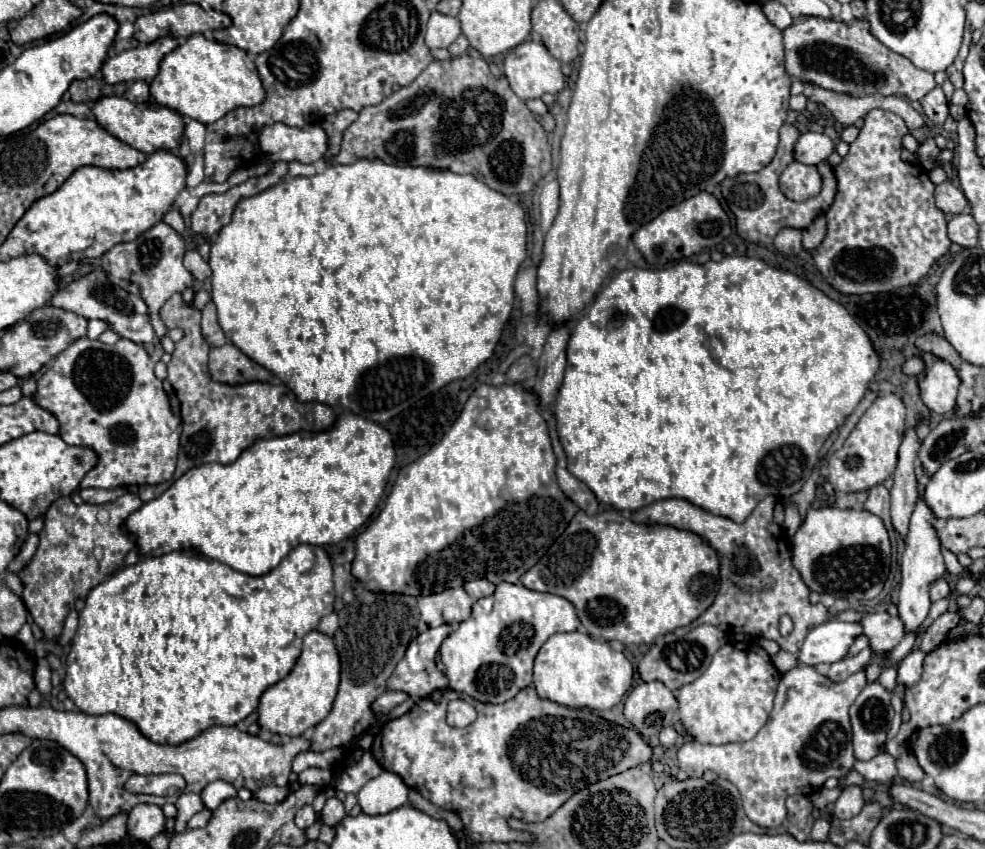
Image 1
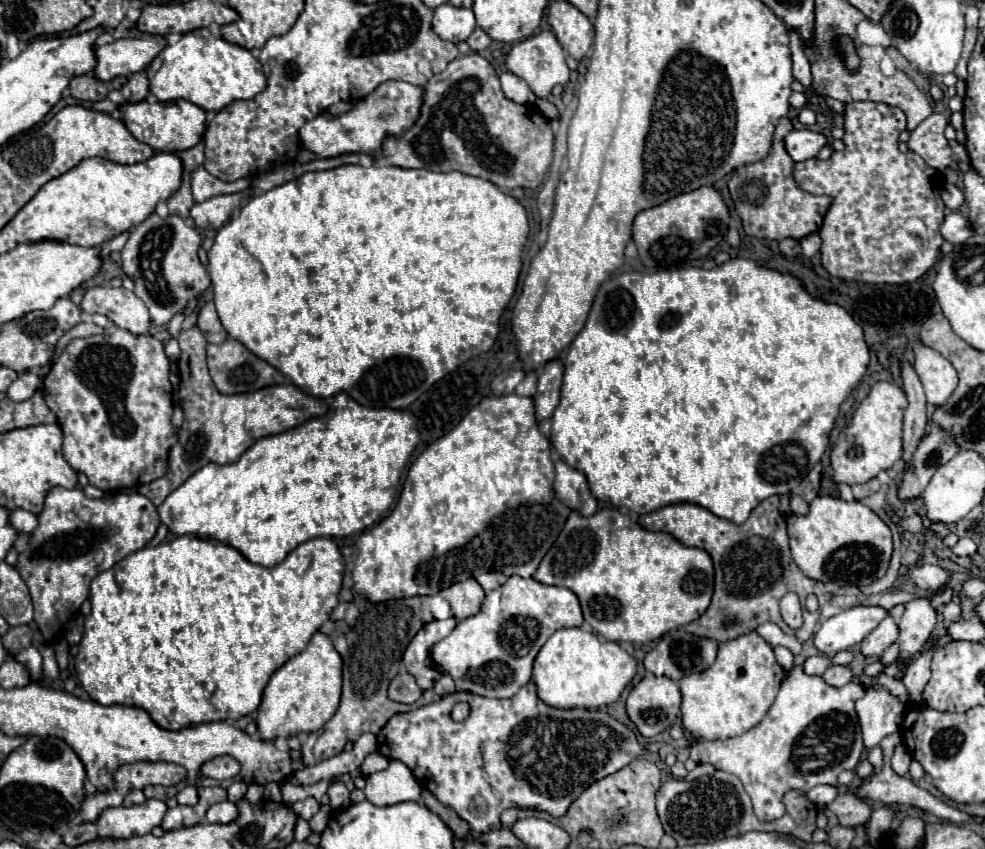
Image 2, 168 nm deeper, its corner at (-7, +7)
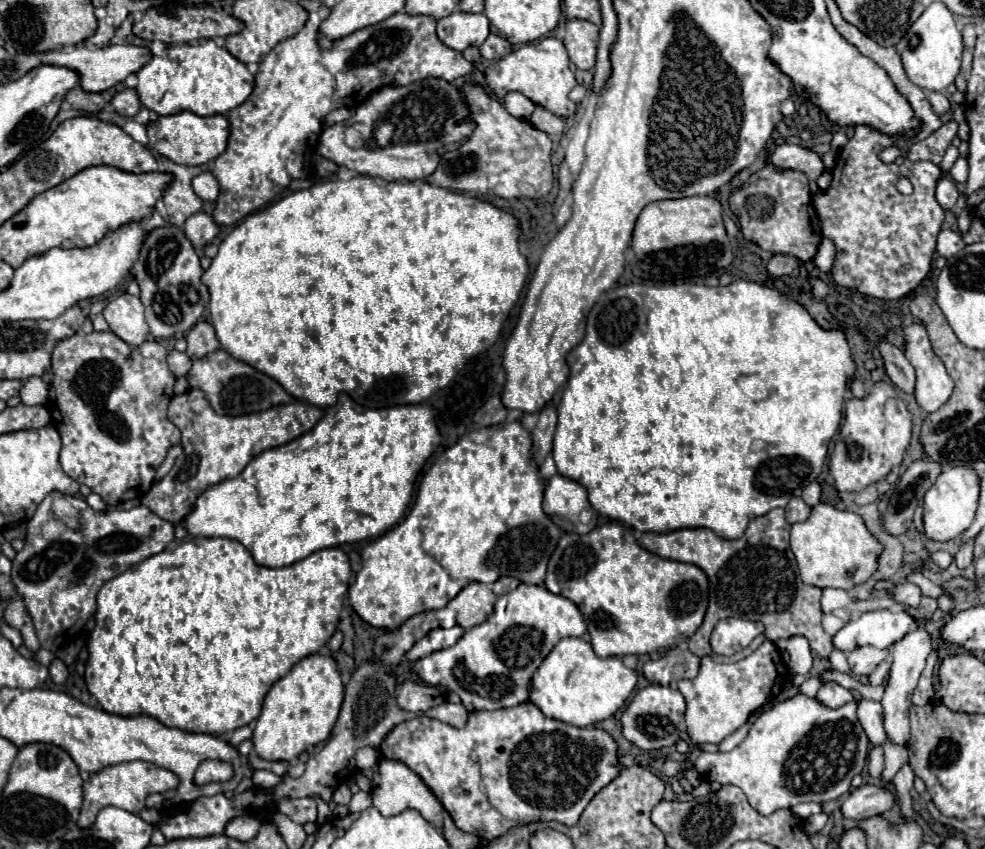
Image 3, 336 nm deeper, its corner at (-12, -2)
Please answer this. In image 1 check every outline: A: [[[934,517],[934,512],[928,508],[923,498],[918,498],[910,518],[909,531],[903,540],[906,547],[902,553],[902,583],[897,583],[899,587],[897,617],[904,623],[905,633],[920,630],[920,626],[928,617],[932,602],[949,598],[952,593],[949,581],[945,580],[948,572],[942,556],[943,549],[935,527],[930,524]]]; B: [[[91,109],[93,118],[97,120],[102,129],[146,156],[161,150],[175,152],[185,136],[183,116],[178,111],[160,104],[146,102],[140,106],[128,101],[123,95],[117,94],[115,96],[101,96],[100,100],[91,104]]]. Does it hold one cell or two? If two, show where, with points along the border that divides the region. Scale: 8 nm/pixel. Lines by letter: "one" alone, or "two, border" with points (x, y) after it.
A: two, border (944, 577), (939, 576), (928, 587), (928, 595), (932, 601)
B: one

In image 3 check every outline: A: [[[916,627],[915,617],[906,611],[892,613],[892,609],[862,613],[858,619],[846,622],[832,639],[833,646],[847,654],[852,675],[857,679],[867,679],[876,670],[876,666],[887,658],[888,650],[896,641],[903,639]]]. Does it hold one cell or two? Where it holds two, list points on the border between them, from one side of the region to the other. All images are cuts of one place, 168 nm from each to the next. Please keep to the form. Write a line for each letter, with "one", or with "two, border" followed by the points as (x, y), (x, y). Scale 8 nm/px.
A: two, border (887, 650), (875, 646), (862, 645), (856, 646), (846, 653)

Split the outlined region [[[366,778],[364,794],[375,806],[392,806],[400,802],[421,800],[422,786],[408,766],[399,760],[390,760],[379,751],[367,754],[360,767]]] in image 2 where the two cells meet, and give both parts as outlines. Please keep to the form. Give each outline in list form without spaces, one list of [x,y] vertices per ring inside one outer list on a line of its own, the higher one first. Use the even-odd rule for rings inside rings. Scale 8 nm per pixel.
[[[379,751],[371,752],[371,754],[367,754],[363,763],[360,767],[360,775],[363,775],[365,778],[370,776],[370,774],[375,774],[375,772],[379,772],[380,770],[385,770],[389,767],[390,759],[380,754]]]
[[[390,760],[389,767],[366,777],[364,794],[375,806],[392,806],[400,802],[421,800],[422,786],[408,766]]]

